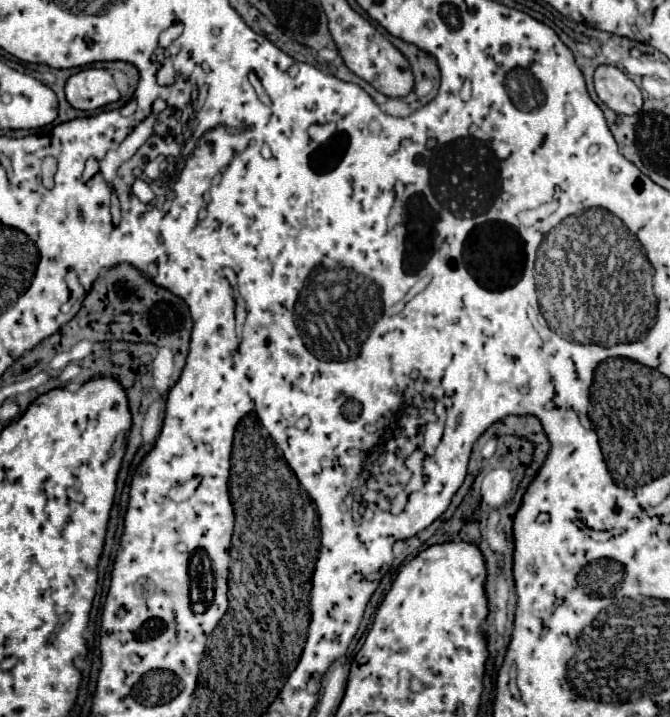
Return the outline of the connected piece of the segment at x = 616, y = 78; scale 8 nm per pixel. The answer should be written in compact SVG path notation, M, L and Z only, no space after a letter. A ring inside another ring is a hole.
M600 65L594 73L598 97L616 113L634 115L642 109L642 91L636 83L614 65Z

